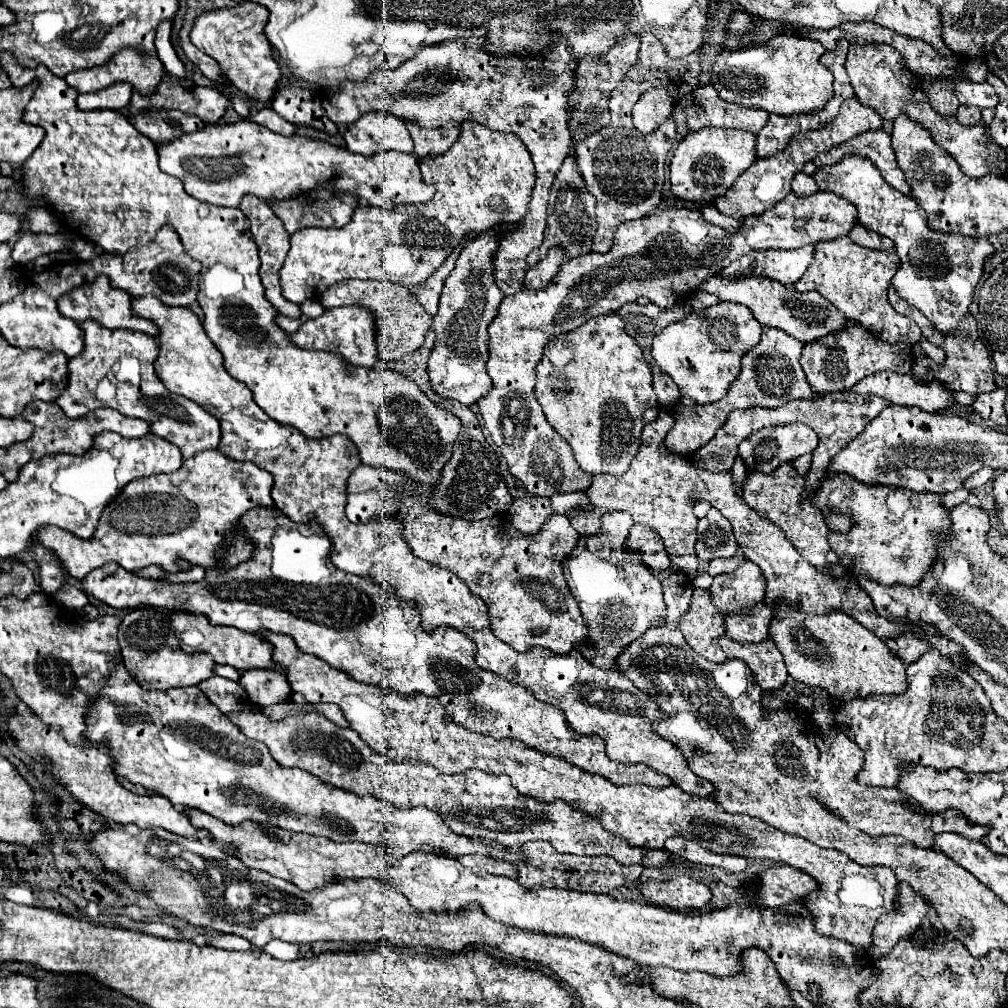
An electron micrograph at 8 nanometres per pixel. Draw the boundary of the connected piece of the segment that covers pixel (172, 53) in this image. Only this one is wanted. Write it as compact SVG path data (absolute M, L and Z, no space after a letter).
M163 21L157 29L157 37L155 37L155 47L157 47L157 57L161 59L165 71L177 79L185 79L187 77L187 69L183 65L183 61L179 59L173 43L171 43L171 23Z

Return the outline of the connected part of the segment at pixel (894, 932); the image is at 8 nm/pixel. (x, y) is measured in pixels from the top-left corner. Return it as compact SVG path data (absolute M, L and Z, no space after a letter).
M899 883L899 893L897 893L897 911L891 915L881 915L877 921L877 927L873 929L873 947L869 947L869 957L871 959L881 959L887 955L895 943L913 933L921 919L927 915L929 905L905 883Z

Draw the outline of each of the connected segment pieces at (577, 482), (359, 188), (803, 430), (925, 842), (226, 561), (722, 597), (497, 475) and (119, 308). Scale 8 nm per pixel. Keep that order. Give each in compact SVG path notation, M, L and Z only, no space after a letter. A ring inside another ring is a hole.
M791 191L781 203L777 203L777 207L761 215L747 215L745 219L741 219L741 227L733 235L729 235L723 227L713 227L713 223L709 223L701 215L699 207L693 207L693 209L667 207L657 215L621 223L621 227L615 233L613 247L607 253L603 255L587 253L587 255L571 259L569 263L563 263L555 279L545 289L529 291L525 287L515 295L507 295L501 301L495 319L489 323L487 373L493 379L493 389L485 397L481 397L477 405L485 421L485 427L489 429L493 437L493 443L499 447L501 455L505 457L509 465L511 475L517 477L531 495L537 495L537 497L551 497L555 493L587 491L589 483L593 481L591 475L585 475L585 471L577 467L577 461L573 459L573 449L569 447L569 443L565 443L565 439L561 439L561 435L557 435L557 431L549 427L549 421L545 419L541 405L537 403L537 397L533 395L533 387L537 383L535 367L541 361L545 345L551 343L557 335L569 333L597 315L615 313L625 303L633 303L639 297L647 297L651 303L667 309L673 303L681 301L699 283L717 275L723 267L727 267L741 255L747 255L759 249L797 249L809 243L831 241L831 239L847 235L853 229L853 225L857 225L857 209L849 201L829 191L819 191L809 197L799 197L797 193Z
M241 119L231 125L209 125L201 131L183 135L181 139L173 139L169 143L157 145L159 151L159 167L163 173L177 177L185 191L211 205L221 205L221 207L239 207L243 195L255 195L263 201L269 199L291 199L297 197L299 193L307 191L349 191L351 195L357 195L359 203L363 205L373 205L391 209L397 205L419 205L431 199L435 195L435 187L427 185L421 177L417 157L413 153L401 153L401 151L383 151L371 157L349 153L349 149L333 145L329 141L305 137L305 135L279 135L269 131L267 127Z
M791 423L791 425L779 425L779 427L765 427L753 435L749 435L747 439L743 439L739 443L739 457L743 459L743 463L747 465L749 471L761 471L761 473L769 473L775 471L781 463L793 461L805 453L813 453L813 449L817 447L817 433L801 423Z
M837 727L817 733L815 744L824 767L818 768L817 771L819 787L815 791L815 797L821 799L829 813L837 815L849 827L857 827L859 831L865 831L869 835L899 835L913 843L915 847L931 847L933 837L943 831L959 833L973 841L979 841L989 831L989 827L969 823L959 811L953 809L947 809L939 815L925 815L925 811L905 807L901 805L901 801L905 801L905 795L899 793L895 787L861 787L857 783L857 775L863 767L861 749Z
M203 451L183 461L173 473L141 477L129 483L123 493L115 497L115 503L125 517L111 517L109 503L91 539L79 539L59 527L43 527L35 539L53 549L75 579L83 579L89 571L109 561L119 563L127 571L141 571L149 565L157 565L167 573L181 573L181 561L187 561L193 567L215 569L221 559L221 571L229 571L231 567L249 561L255 549L253 541L239 529L241 515L247 513L247 507L273 509L271 489L273 477L255 463L233 461L219 451ZM225 533L231 535L231 545L223 551L223 557L217 557Z
M747 561L733 573L715 575L709 593L719 611L729 617L739 611L749 611L757 603L763 603L765 577L755 563Z
M441 399L439 403L463 421L463 431L457 437L457 443L453 445L451 459L443 467L441 483L437 485L437 493L431 499L433 507L437 511L443 511L447 515L457 515L463 519L487 519L499 511L505 511L513 503L513 497L509 495L505 479L499 471L497 455L481 431L479 419L475 417L475 413L469 407L457 403L457 401Z
M97 277L93 283L87 283L79 289L73 289L71 293L63 295L59 301L59 311L61 315L77 321L77 323L83 323L87 319L91 321L97 321L99 325L107 327L107 329L129 329L129 331L141 331L141 333L147 333L151 337L159 337L159 327L149 321L149 319L141 319L137 315L133 315L133 307L131 307L131 295L127 291L121 291L121 289L113 289L109 285L109 279L107 277Z

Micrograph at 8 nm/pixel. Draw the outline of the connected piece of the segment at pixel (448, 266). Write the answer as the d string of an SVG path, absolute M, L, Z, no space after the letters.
M449 255L449 259L445 259L445 263L425 283L411 289L411 293L423 303L423 307L431 315L437 313L437 303L439 303L439 295L441 295L441 289L443 289L443 281L451 273L451 269L455 267L455 261L457 261L457 257Z

